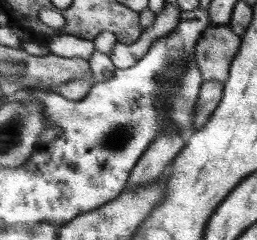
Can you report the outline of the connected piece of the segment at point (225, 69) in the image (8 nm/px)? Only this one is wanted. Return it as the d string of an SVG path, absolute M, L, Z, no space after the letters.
M228 25L207 27L195 47L195 62L204 81L224 82L228 79L230 64L239 51L241 37L231 32Z

